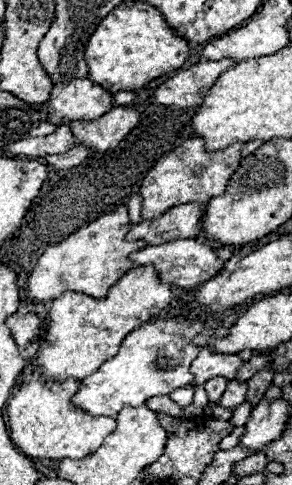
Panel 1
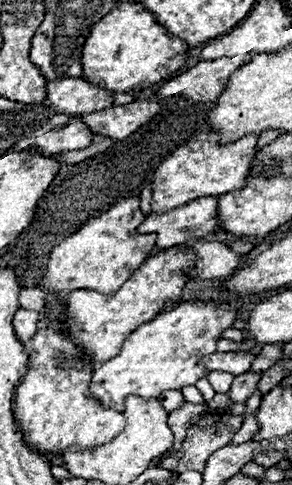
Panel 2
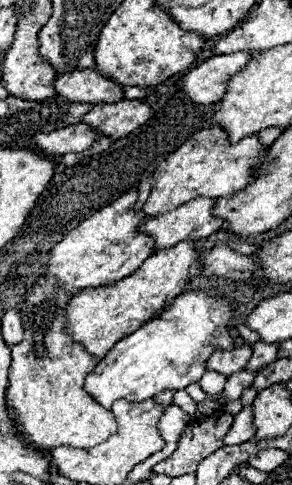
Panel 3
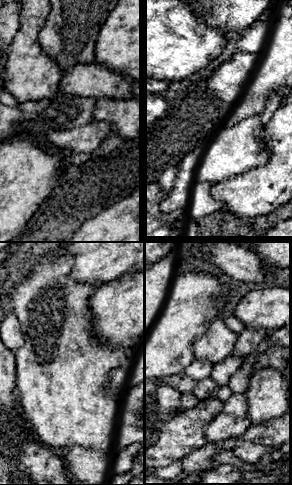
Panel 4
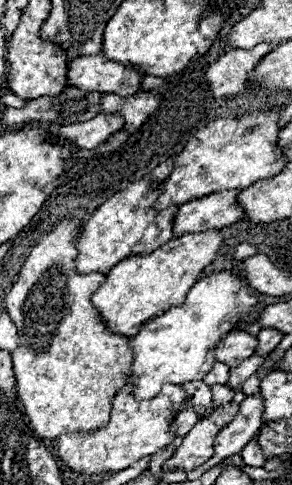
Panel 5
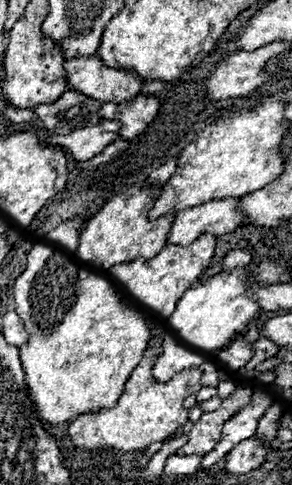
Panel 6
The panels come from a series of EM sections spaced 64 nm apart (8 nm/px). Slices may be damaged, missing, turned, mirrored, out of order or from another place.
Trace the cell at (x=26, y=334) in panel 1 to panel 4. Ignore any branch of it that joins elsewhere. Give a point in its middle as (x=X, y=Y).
(x=10, y=327)

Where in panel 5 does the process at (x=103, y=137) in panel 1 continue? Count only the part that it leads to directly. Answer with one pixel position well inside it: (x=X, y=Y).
(x=137, y=110)

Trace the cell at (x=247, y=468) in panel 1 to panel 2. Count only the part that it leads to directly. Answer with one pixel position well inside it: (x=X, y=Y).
(x=270, y=459)

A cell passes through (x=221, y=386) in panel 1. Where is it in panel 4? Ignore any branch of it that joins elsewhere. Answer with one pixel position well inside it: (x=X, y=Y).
(x=201, y=369)

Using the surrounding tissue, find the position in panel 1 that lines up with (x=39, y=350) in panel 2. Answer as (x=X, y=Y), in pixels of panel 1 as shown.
(x=31, y=353)

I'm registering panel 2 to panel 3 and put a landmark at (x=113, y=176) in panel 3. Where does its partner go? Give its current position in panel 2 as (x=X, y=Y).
(x=121, y=173)

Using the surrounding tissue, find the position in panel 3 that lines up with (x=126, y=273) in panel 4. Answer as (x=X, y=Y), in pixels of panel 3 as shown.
(x=118, y=269)

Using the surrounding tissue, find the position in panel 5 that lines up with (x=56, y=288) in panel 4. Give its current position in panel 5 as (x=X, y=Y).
(x=52, y=286)

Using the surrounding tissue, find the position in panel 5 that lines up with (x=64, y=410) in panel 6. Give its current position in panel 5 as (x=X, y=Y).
(x=55, y=421)

